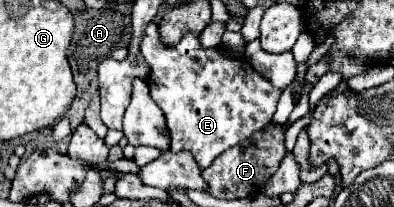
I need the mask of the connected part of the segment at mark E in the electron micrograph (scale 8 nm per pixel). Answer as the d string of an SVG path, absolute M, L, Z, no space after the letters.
M148 23L140 51L152 67L148 77L150 97L164 111L172 137L170 151L190 151L200 169L210 167L220 153L260 131L276 113L280 89L260 77L244 59L228 59L220 49L200 49L194 33L182 37L176 47L166 47L160 45L158 25Z

